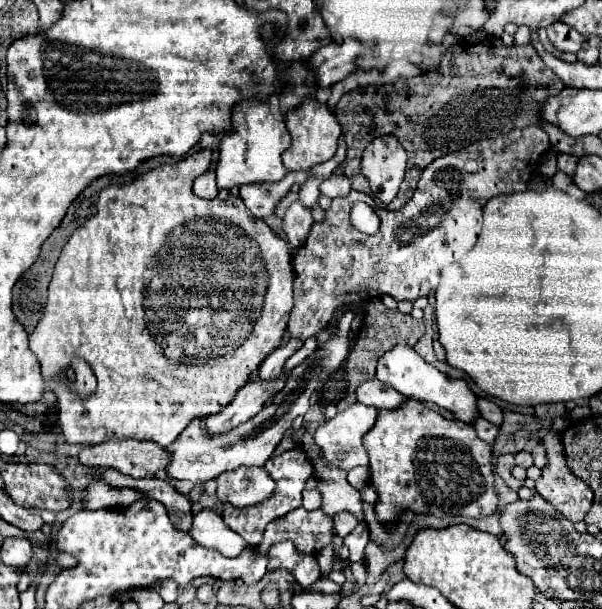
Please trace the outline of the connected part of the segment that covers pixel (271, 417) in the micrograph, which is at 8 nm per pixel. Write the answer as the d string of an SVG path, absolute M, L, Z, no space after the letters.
M347 312L342 315L341 319L333 327L333 335L321 343L307 359L303 359L297 367L291 369L287 383L275 399L265 405L253 419L241 423L229 433L219 433L219 435L207 435L203 431L203 419L193 419L187 429L171 443L169 451L173 455L167 473L173 479L187 479L191 483L203 483L209 479L217 479L225 471L233 471L241 465L257 465L263 467L265 461L271 457L273 449L277 443L283 439L283 435L291 429L293 419L299 415L305 415L309 411L309 397L315 391L319 383L321 373L335 373L341 369L345 363L349 351L351 351L351 333L352 323L355 319L355 313Z

